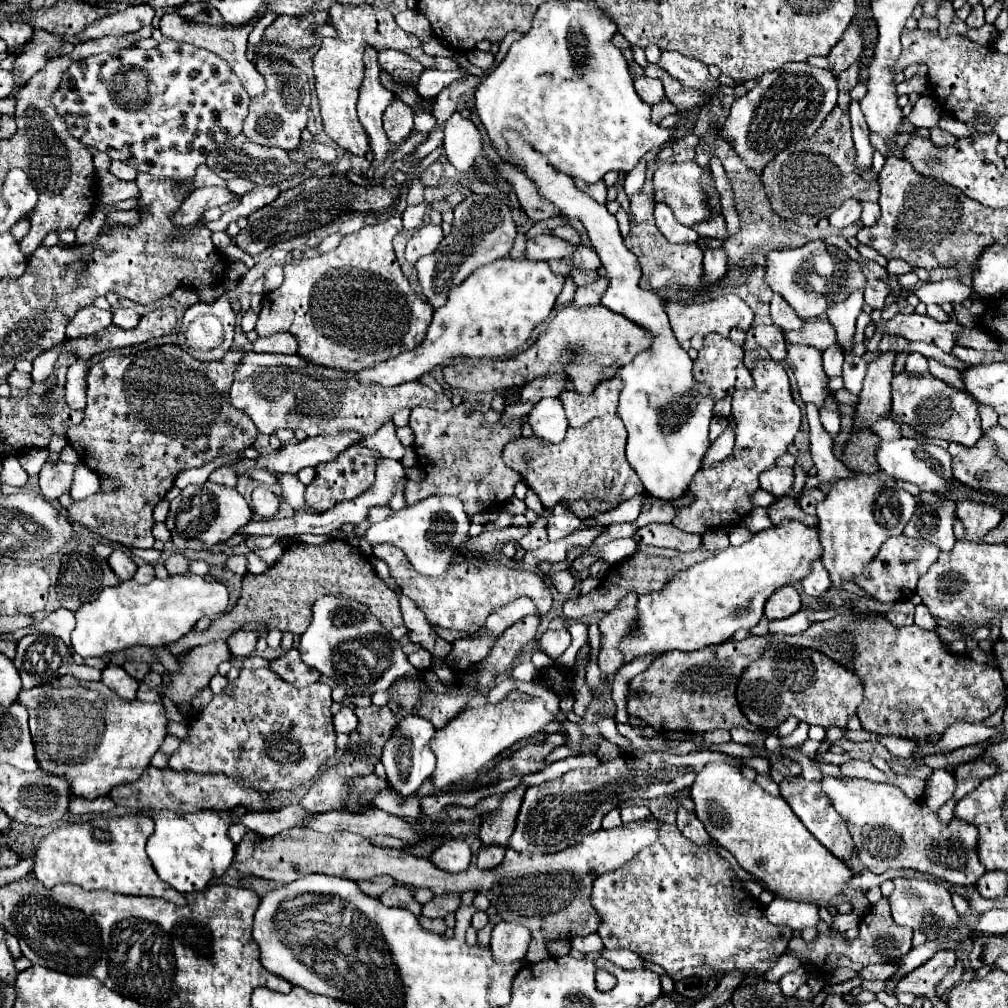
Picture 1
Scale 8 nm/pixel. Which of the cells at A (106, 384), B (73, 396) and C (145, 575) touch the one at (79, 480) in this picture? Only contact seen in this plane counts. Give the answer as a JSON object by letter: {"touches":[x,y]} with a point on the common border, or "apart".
{"A":{"touches":[91,469]},"B":"apart","C":"apart"}

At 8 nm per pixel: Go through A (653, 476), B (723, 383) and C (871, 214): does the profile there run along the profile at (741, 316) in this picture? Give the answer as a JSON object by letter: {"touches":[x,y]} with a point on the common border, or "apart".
{"A":{"touches":[670,324]},"B":{"touches":[716,332]},"C":"apart"}

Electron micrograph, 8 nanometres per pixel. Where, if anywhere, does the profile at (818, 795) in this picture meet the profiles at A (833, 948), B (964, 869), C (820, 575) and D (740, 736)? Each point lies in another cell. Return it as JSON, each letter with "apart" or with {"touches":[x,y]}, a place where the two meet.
{"A":"apart","B":{"touches":[839,813]},"C":"apart","D":"apart"}

